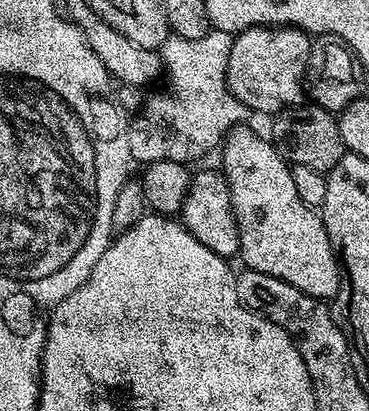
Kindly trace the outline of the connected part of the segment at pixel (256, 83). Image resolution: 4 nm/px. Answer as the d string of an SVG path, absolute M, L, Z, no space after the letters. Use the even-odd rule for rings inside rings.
M260 26L246 28L232 39L229 50L229 66L227 67L227 85L234 96L245 106L251 108L252 113L268 112L274 114L283 108L300 103L305 96L305 77L309 50L312 37L302 28L294 26Z

